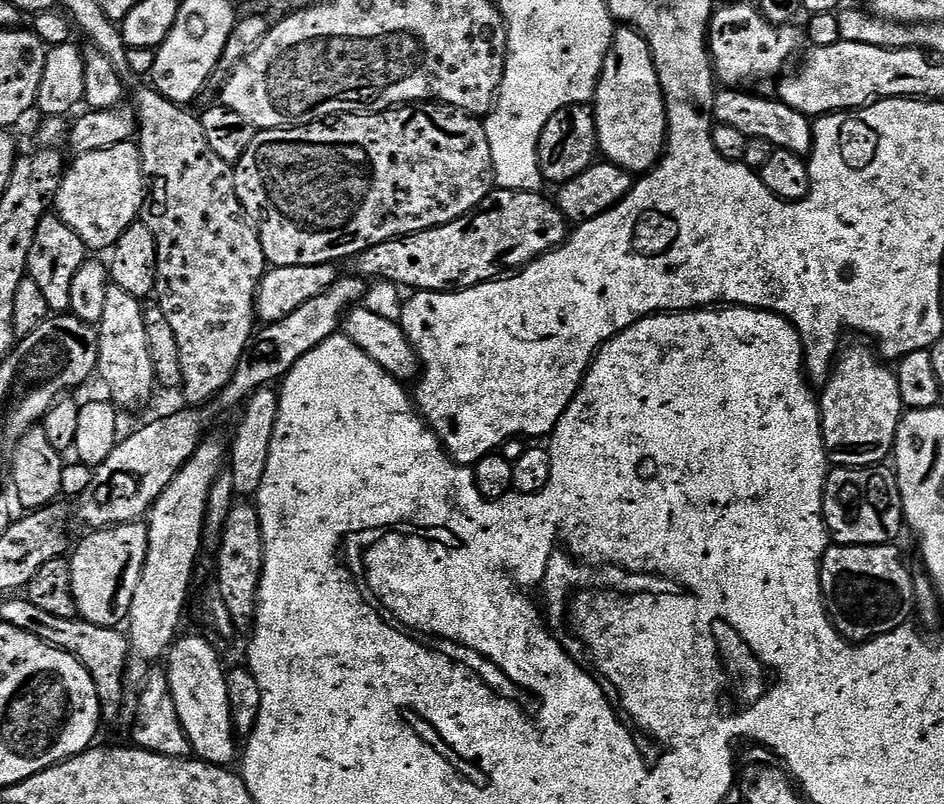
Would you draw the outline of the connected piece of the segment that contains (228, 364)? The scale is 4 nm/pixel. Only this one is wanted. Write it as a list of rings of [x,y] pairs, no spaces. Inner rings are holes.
[[[155,87],[140,88],[136,92],[134,107],[136,119],[138,121],[138,147],[142,161],[142,175],[146,181],[146,191],[144,194],[144,205],[140,207],[139,219],[150,226],[150,234],[154,234],[156,245],[158,246],[158,274],[156,275],[155,299],[158,301],[162,314],[170,321],[170,326],[174,329],[174,338],[178,338],[178,354],[182,362],[182,376],[184,383],[182,393],[188,399],[187,403],[192,406],[201,406],[215,399],[219,392],[230,382],[235,368],[247,351],[254,339],[254,333],[258,328],[258,317],[256,315],[256,292],[260,288],[260,283],[266,271],[266,261],[262,242],[258,238],[255,226],[248,219],[244,212],[242,202],[236,193],[236,178],[233,165],[228,164],[214,150],[210,150],[210,142],[206,142],[206,133],[202,131],[202,122],[199,115],[187,107],[170,102],[164,95],[157,92]]]

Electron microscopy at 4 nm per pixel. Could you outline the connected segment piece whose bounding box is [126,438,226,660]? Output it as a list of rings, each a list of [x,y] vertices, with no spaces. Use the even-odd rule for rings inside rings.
[[[204,438],[200,441],[193,456],[189,458],[175,478],[169,482],[160,497],[154,501],[146,516],[148,525],[148,553],[146,566],[142,566],[142,578],[138,578],[138,587],[134,590],[134,602],[130,602],[126,635],[133,657],[140,660],[156,660],[165,655],[172,647],[181,631],[180,619],[184,616],[184,607],[188,604],[188,591],[192,588],[192,575],[196,572],[196,559],[200,556],[200,548],[204,544],[204,519],[208,513],[208,495],[210,486],[218,478],[218,474],[226,468],[226,444],[220,440]]]

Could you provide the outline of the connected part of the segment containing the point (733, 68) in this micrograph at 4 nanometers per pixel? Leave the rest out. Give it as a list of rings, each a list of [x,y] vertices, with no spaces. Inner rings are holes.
[[[752,2],[717,7],[708,24],[708,51],[712,53],[717,81],[725,88],[737,90],[752,86],[748,84],[756,84],[759,80],[775,81],[789,67],[787,64],[796,55],[801,55],[800,47],[805,47],[805,29],[796,27],[795,23],[771,24]]]

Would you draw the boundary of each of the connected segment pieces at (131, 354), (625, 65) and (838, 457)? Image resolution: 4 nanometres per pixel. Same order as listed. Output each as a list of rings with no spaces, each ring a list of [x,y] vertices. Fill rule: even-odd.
[[[109,283],[106,290],[106,307],[98,325],[100,349],[96,359],[98,376],[108,387],[107,395],[117,409],[140,412],[152,400],[152,391],[157,391],[156,371],[150,358],[150,342],[146,338],[144,321],[145,305],[134,294],[126,294],[117,284]]]
[[[620,26],[613,31],[612,45],[600,71],[594,97],[596,117],[596,143],[603,159],[633,174],[643,174],[655,168],[663,156],[668,138],[668,119],[660,79],[654,66],[654,58],[646,38],[637,29]]]
[[[868,348],[843,349],[819,393],[820,425],[829,461],[842,468],[880,466],[893,455],[896,431],[906,409],[895,371]]]

